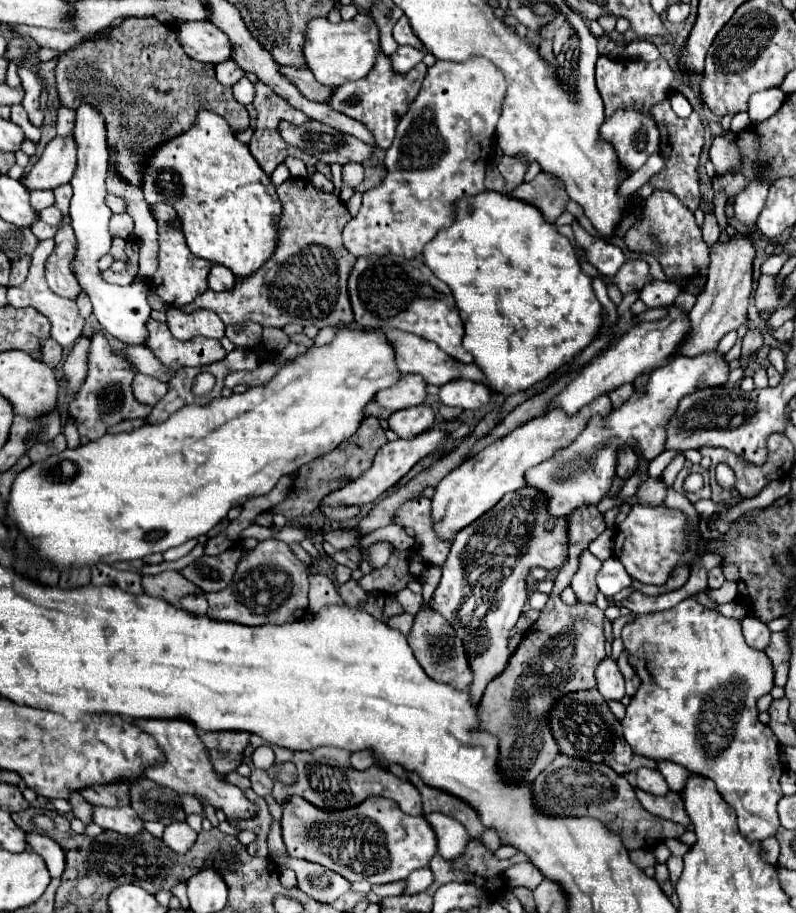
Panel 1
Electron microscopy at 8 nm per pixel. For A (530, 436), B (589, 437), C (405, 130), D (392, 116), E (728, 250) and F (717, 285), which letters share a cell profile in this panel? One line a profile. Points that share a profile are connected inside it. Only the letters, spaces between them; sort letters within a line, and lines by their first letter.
A
B
C
D
E F

